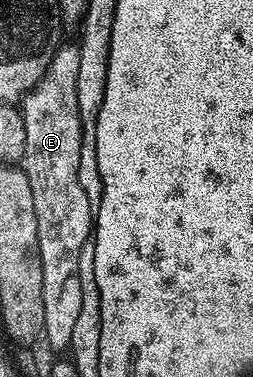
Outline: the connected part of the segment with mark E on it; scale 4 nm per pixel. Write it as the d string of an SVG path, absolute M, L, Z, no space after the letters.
M76 42L67 43L58 46L43 77L20 100L23 130L27 133L25 155L20 166L29 182L31 201L35 201L35 221L39 221L37 252L43 255L43 319L47 319L47 279L49 275L61 275L61 289L55 295L65 295L65 301L71 305L71 325L75 325L83 301L79 261L91 239L95 207L87 193L83 193L77 176L81 148L81 114L77 97L81 49Z

